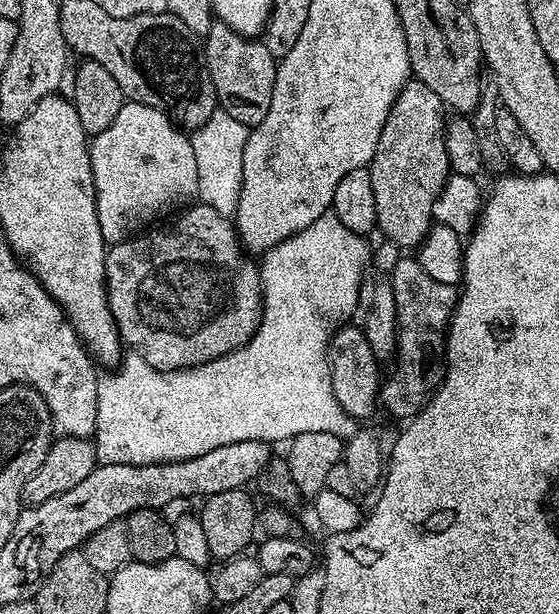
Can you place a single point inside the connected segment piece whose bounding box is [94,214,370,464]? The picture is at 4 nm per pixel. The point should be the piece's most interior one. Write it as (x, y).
(277, 386)

